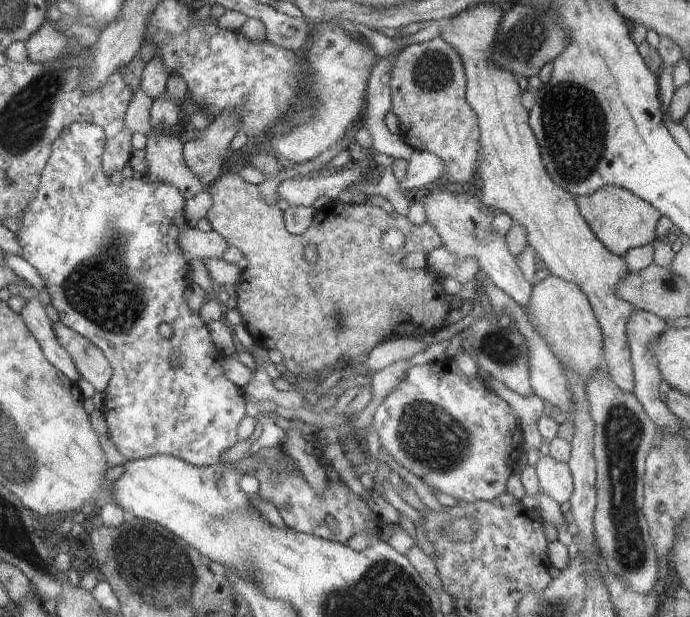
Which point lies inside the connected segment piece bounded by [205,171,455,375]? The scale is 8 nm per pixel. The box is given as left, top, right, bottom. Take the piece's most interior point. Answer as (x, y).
(319, 315)

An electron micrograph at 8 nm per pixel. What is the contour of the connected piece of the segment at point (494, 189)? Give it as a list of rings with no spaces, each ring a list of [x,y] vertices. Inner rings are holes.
[[[478,3],[452,15],[450,24],[440,28],[441,37],[460,55],[467,82],[465,95],[468,104],[478,117],[479,139],[483,150],[478,160],[477,175],[482,177],[482,182],[484,182],[479,192],[479,199],[487,207],[496,206],[498,210],[507,213],[513,221],[521,224],[525,228],[527,244],[540,255],[540,259],[545,262],[550,274],[576,284],[582,294],[586,295],[602,331],[604,365],[608,368],[613,382],[624,392],[633,394],[635,372],[627,339],[626,323],[634,307],[629,302],[620,300],[613,291],[620,279],[623,279],[629,271],[626,263],[618,255],[610,252],[592,232],[580,214],[574,196],[554,184],[551,176],[546,172],[537,138],[529,125],[529,113],[520,101],[522,92],[518,87],[517,77],[513,75],[513,72],[499,67],[494,62],[493,51],[497,32],[506,7],[494,3]]]

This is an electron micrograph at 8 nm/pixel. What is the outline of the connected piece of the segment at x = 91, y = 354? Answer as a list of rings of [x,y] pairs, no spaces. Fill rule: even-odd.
[[[59,320],[52,326],[56,340],[69,354],[81,378],[90,382],[96,391],[104,391],[113,375],[113,368],[107,356],[87,338]]]

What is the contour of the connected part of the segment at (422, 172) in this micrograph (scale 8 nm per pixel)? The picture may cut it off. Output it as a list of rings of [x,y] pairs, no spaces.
[[[414,151],[408,163],[405,178],[398,180],[401,191],[417,195],[426,184],[440,183],[443,162],[435,154],[428,151]]]

